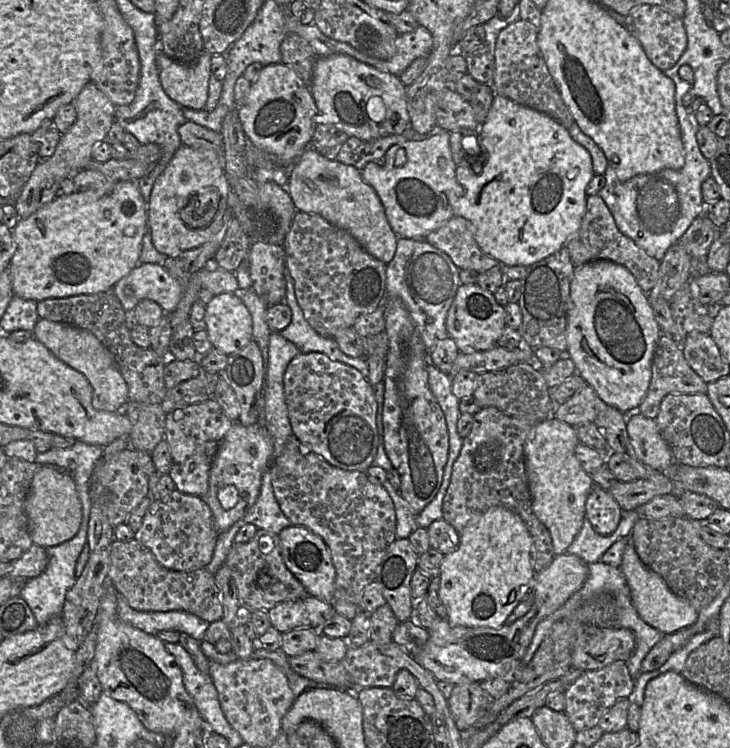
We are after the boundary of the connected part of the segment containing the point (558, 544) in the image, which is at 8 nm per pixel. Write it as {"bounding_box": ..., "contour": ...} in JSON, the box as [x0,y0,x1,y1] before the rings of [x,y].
{"bounding_box":[524,416,595,555],"contour":[[[551,416],[531,429],[524,445],[532,510],[549,530],[555,555],[566,553],[566,549],[580,531],[585,503],[595,486],[591,475],[584,471],[575,456],[578,443],[576,428]]]}

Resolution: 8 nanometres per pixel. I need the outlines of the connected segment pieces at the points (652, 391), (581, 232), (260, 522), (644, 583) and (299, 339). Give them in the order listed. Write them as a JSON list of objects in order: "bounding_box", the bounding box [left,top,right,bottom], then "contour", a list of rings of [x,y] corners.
[{"bounding_box":[638,335,708,419],"contour":[[[662,335],[658,341],[653,360],[652,376],[647,394],[638,407],[638,412],[645,417],[656,419],[662,400],[670,394],[706,394],[708,384],[702,380],[685,360],[683,351],[679,345],[666,335]]]},{"bounding_box":[565,194,660,294],"contour":[[[598,194],[587,196],[586,210],[580,228],[569,238],[565,247],[575,268],[593,260],[610,260],[625,266],[646,294],[652,290],[658,280],[660,262],[649,256],[617,228],[610,210]]]},{"bounding_box":[242,470,291,534],"contour":[[[268,470],[263,474],[256,502],[246,511],[242,521],[243,523],[252,523],[258,529],[266,529],[276,534],[291,525],[275,498]]]},{"bounding_box":[620,541,699,635],"contour":[[[631,541],[625,546],[620,569],[629,587],[633,606],[640,618],[648,625],[665,635],[675,633],[696,623],[699,612],[686,600],[675,595],[659,574],[643,564]]]},{"bounding_box":[280,270,368,377],"contour":[[[285,270],[286,295],[285,303],[290,307],[292,319],[290,324],[280,331],[280,334],[292,342],[301,352],[319,352],[330,359],[360,369],[364,377],[368,376],[368,365],[364,358],[353,358],[343,353],[333,338],[318,334],[306,321],[294,291],[294,283],[288,270]]]}]

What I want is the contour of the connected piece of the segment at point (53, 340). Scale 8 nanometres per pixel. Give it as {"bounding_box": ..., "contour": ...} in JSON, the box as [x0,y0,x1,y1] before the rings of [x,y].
{"bounding_box":[33,319,129,407],"contour":[[[39,319],[33,330],[34,339],[41,342],[59,360],[81,372],[93,388],[93,396],[106,395],[106,404],[124,407],[129,401],[128,386],[113,354],[91,332],[70,324]]]}

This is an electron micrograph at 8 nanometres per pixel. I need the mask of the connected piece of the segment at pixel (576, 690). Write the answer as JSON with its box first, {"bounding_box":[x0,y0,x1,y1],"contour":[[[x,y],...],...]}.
{"bounding_box":[564,660,634,732],"contour":[[[618,660],[603,668],[585,671],[564,690],[564,714],[576,732],[598,725],[601,717],[619,700],[630,696],[634,682],[626,667],[625,661]]]}

